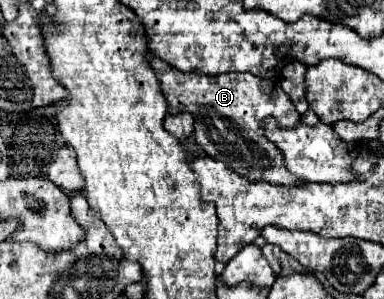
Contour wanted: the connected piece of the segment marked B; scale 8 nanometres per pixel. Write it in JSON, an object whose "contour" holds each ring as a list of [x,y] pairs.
{"contour":[[[151,57],[151,67],[157,69],[161,93],[169,101],[169,113],[187,111],[195,117],[197,143],[209,157],[223,161],[229,169],[241,173],[249,181],[269,181],[277,185],[307,183],[287,171],[283,153],[265,137],[263,119],[273,117],[279,127],[293,127],[301,117],[277,79],[259,79],[251,73],[199,77],[199,73],[179,73],[177,69],[171,69],[171,65],[163,65],[157,57]]]}

